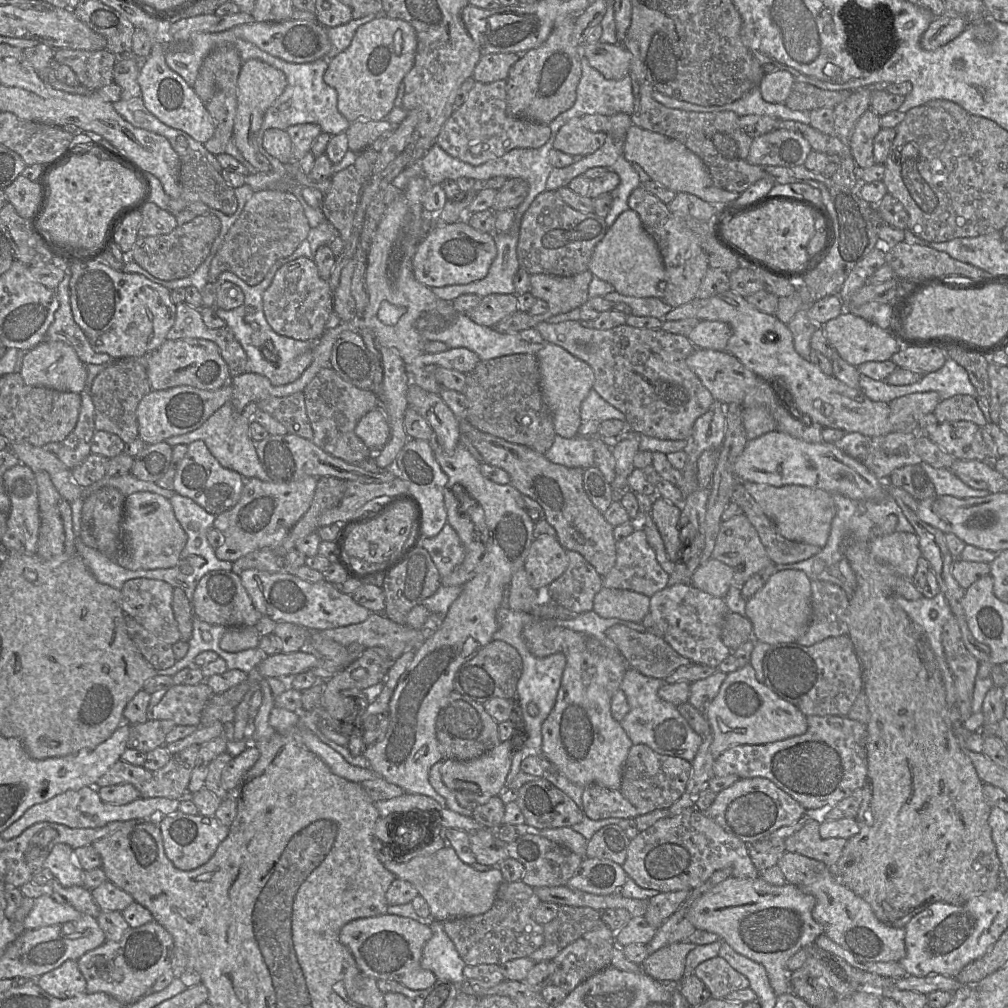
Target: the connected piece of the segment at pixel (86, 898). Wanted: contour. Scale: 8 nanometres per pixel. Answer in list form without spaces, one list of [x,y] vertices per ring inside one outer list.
[[[53,878],[48,883],[53,889],[52,897],[56,902],[69,905],[94,918],[98,917],[101,910],[94,901],[91,890],[83,886],[63,887]]]

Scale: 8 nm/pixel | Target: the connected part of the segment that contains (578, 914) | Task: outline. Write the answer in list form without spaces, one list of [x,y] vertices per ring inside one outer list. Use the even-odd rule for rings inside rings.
[[[560,906],[557,916],[543,925],[544,943],[555,944],[562,950],[600,924],[601,914],[593,908]]]

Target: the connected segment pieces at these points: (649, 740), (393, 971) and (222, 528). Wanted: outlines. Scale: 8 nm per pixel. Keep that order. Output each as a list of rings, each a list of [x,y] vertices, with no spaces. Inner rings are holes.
[[[628,668],[620,689],[626,695],[630,711],[620,724],[634,745],[645,744],[659,754],[692,762],[704,738],[691,728],[676,706],[659,697],[658,691],[663,683],[662,679],[648,677]]]
[[[389,914],[352,920],[339,934],[340,942],[350,950],[364,975],[375,980],[394,980],[411,990],[427,989],[437,980],[433,972],[423,969],[420,964],[423,948],[431,937],[432,930],[428,925]]]
[[[304,477],[296,482],[264,482],[257,478],[245,480],[239,501],[229,510],[215,517],[213,528],[224,537],[223,544],[215,549],[216,557],[234,562],[247,554],[263,549],[276,549],[309,509],[317,478]]]

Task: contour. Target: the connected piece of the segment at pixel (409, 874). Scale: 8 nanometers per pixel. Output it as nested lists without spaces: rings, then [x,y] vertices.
[[[449,845],[432,855],[413,857],[406,863],[386,862],[383,865],[396,878],[413,885],[418,895],[428,903],[430,918],[439,922],[487,912],[492,907],[498,888],[504,881],[498,868],[479,872],[462,862]]]

